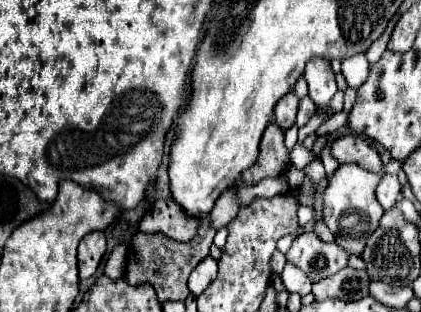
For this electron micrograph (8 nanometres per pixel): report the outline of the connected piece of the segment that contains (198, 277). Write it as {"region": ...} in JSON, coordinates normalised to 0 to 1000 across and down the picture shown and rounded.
{"region":[[[492,821],[482,840],[468,846],[468,859],[449,885],[449,929],[458,949],[473,949],[515,885],[515,840]]]}

